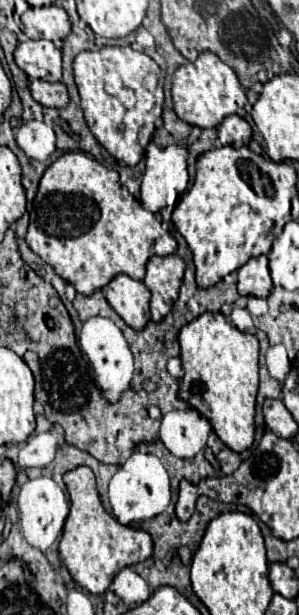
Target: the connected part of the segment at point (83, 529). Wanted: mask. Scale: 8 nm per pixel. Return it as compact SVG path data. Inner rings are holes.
M79 466L63 476L63 482L69 492L71 512L65 520L63 536L59 542L59 556L71 578L91 594L103 594L113 576L137 562L147 560L153 554L153 540L147 532L119 524L101 504L99 492L95 486L95 474L87 466Z

